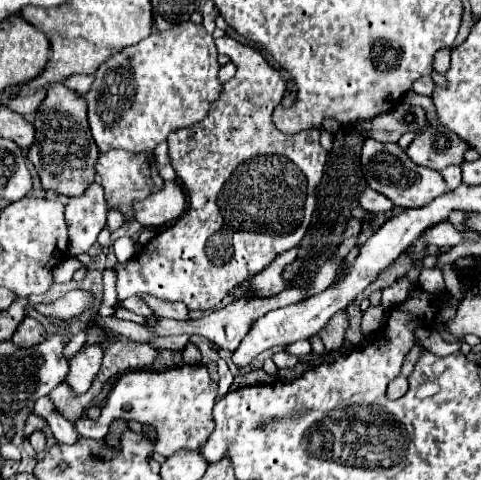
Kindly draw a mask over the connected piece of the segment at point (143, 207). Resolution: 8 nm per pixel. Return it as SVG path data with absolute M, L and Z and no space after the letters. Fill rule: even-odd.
M167 182L163 190L147 196L147 200L137 200L133 204L133 216L143 226L163 226L185 212L185 194L175 182Z

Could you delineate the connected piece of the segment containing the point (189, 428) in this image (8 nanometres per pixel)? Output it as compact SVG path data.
M203 364L199 366L181 366L163 372L151 370L135 370L127 372L119 378L115 388L111 390L107 402L101 408L101 416L91 420L83 416L77 420L75 428L81 436L87 438L105 438L111 420L137 420L145 428L151 426L157 432L155 452L163 456L173 456L179 450L197 450L213 432L213 416L211 410L217 400L217 384L209 378L209 372Z

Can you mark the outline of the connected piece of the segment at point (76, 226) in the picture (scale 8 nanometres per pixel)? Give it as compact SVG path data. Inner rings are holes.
M93 182L83 196L69 198L65 222L69 228L69 254L79 256L87 252L107 222L107 202L101 184Z

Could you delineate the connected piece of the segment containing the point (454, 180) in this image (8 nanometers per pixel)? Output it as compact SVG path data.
M449 166L441 174L443 174L449 190L453 190L453 188L457 188L461 184L461 166Z

